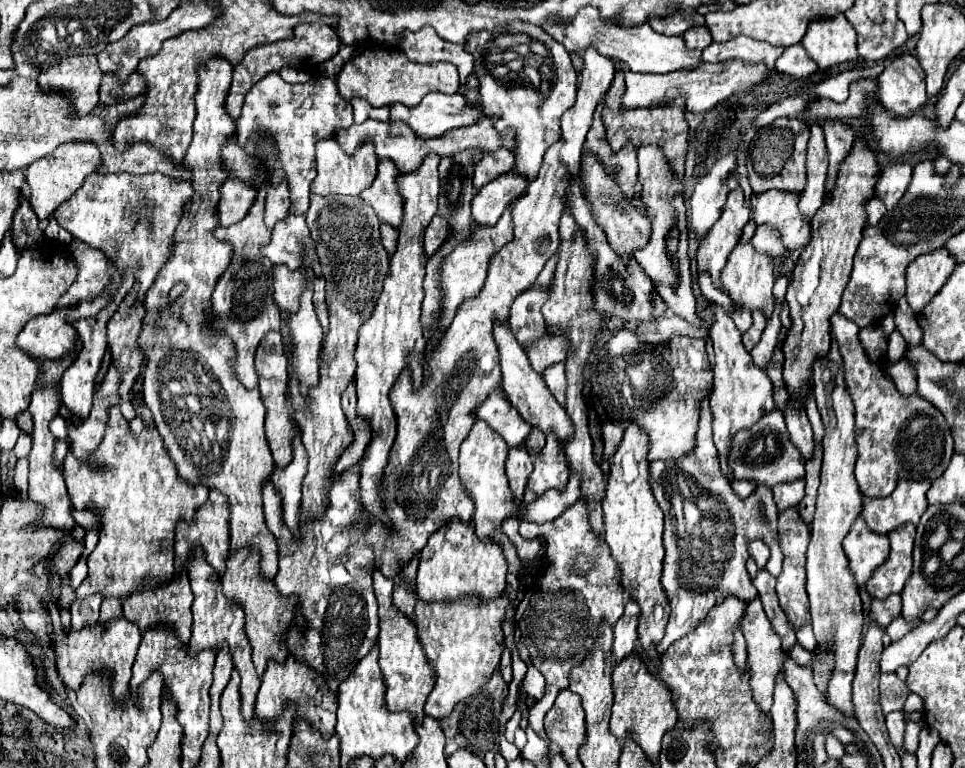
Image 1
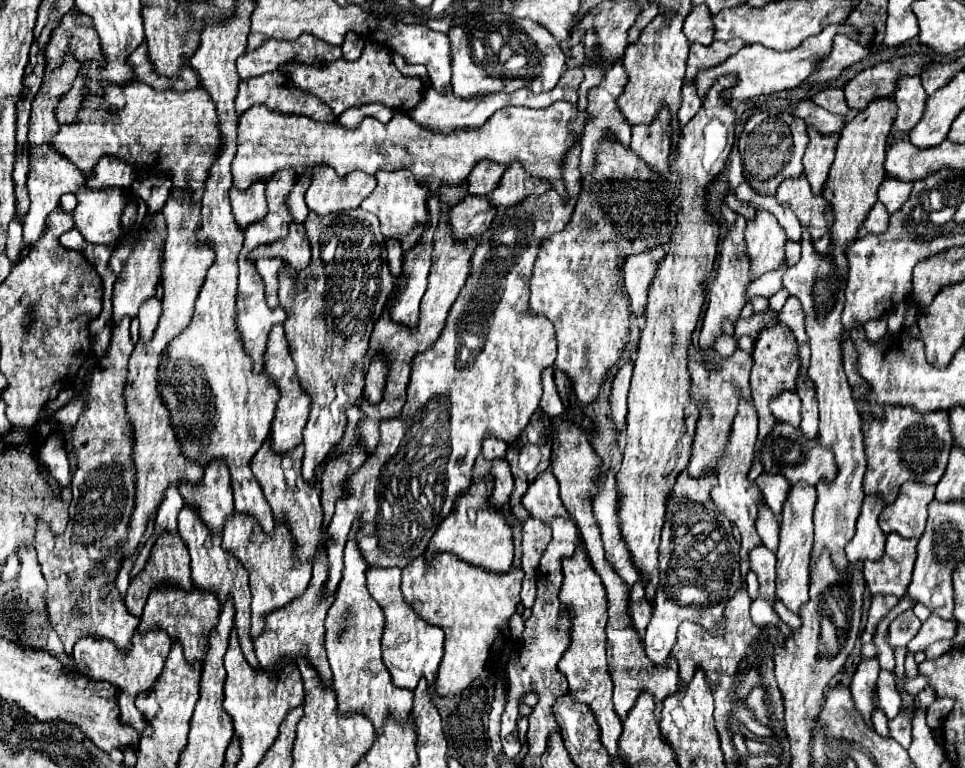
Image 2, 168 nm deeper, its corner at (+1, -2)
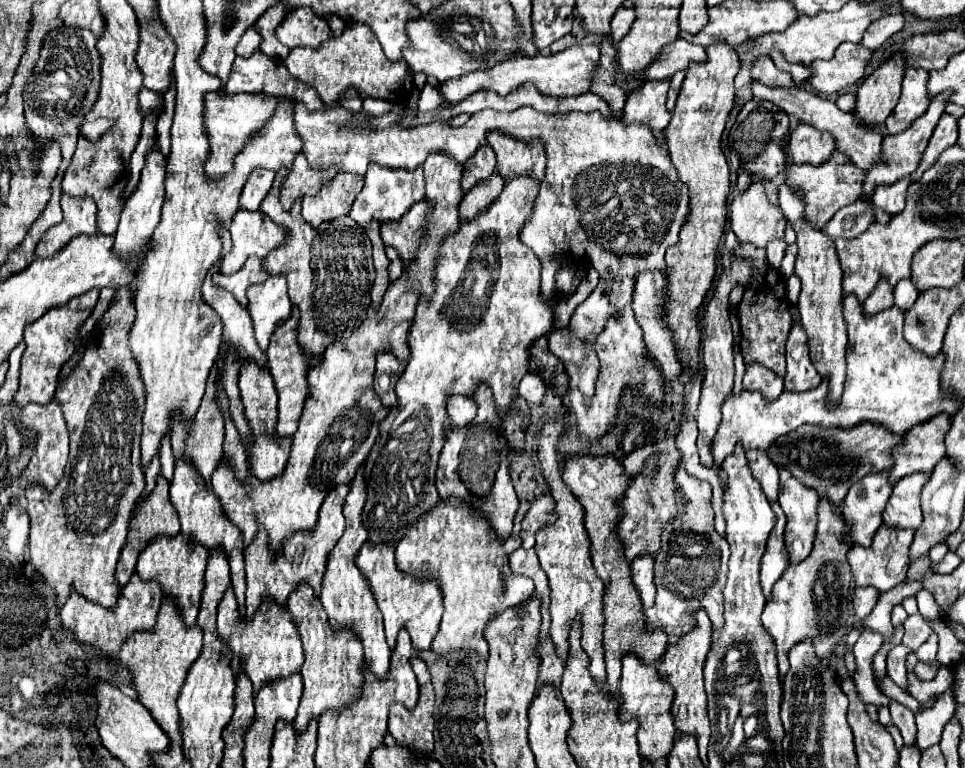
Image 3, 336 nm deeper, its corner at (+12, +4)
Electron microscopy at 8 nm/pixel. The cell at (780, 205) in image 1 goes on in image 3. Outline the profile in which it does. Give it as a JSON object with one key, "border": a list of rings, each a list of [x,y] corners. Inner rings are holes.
{"border":[[[835,150],[833,156],[817,168],[809,166],[809,164],[797,166],[795,162],[789,162],[787,172],[785,172],[785,184],[797,196],[805,196],[805,218],[807,218],[807,222],[819,230],[833,218],[833,214],[837,210],[841,210],[843,206],[849,206],[857,198],[861,198],[863,180],[865,180],[865,172],[855,168],[849,160],[845,160],[845,154],[841,154],[839,150]]]}

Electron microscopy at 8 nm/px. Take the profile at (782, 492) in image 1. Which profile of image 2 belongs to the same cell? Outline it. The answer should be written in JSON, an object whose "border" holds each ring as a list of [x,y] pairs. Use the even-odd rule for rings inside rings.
{"border":[[[762,472],[758,476],[758,482],[756,482],[762,490],[762,496],[766,500],[766,504],[770,506],[770,510],[774,512],[774,516],[778,516],[782,512],[782,504],[788,496],[788,480],[780,474],[768,474],[768,472]]]}

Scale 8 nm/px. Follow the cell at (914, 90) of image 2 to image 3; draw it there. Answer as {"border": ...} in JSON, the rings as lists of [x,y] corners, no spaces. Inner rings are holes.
{"border":[[[907,68],[903,76],[901,86],[901,98],[891,112],[891,116],[885,120],[885,126],[889,134],[897,134],[905,130],[905,126],[911,126],[915,118],[919,118],[927,106],[929,106],[929,94],[927,94],[927,72],[917,68]]]}

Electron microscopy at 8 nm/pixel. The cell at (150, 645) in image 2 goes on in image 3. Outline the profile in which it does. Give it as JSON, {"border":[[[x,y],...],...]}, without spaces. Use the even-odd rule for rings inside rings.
{"border":[[[133,574],[133,578],[121,590],[119,602],[113,610],[103,608],[101,604],[89,602],[89,600],[81,598],[79,594],[71,592],[67,604],[61,608],[61,622],[63,622],[63,628],[69,630],[77,642],[93,646],[95,650],[103,652],[111,660],[117,660],[117,656],[121,652],[121,642],[125,642],[125,638],[129,638],[129,634],[153,630],[159,608],[161,608],[161,600],[163,600],[163,592],[157,582],[143,582],[137,574]]]}

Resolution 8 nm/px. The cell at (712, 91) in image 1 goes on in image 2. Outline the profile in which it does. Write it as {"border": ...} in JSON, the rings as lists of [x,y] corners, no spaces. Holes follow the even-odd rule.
{"border":[[[840,22],[840,24],[826,26],[820,34],[808,36],[798,48],[786,50],[786,52],[778,52],[778,50],[766,48],[762,44],[750,44],[750,46],[740,48],[740,52],[732,54],[724,64],[710,68],[708,72],[700,72],[700,80],[696,80],[696,88],[698,88],[700,96],[704,96],[708,92],[708,88],[716,82],[716,78],[720,78],[724,74],[736,74],[738,76],[738,84],[724,92],[724,96],[728,100],[746,100],[746,98],[754,98],[754,96],[760,96],[760,94],[772,94],[772,92],[796,88],[802,82],[806,82],[806,78],[812,72],[816,72],[818,64],[830,54],[836,34],[846,34],[848,38],[858,40],[858,30],[852,24]]]}

